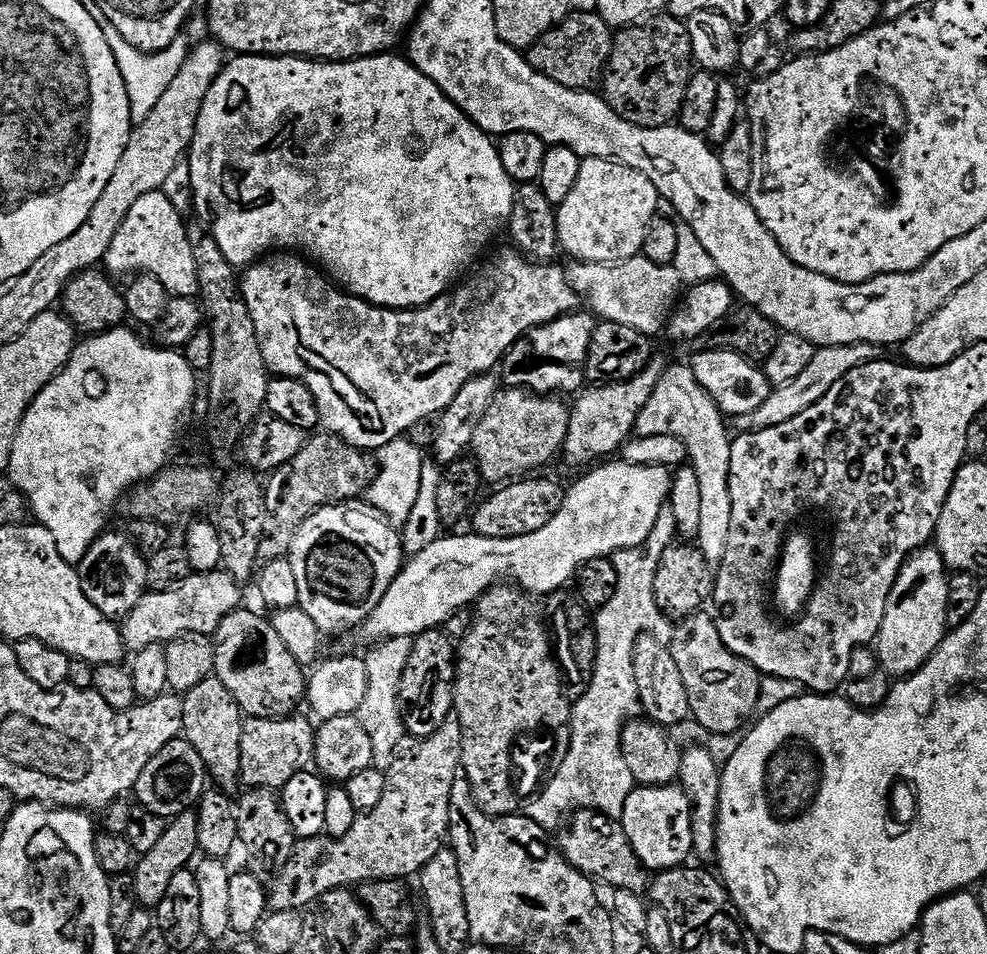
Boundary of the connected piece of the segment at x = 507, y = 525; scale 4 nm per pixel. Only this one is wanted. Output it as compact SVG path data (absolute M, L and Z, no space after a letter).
M526 476L516 481L503 485L498 492L483 500L475 507L470 518L473 533L482 537L521 537L522 534L534 533L546 526L546 522L554 516L564 501L565 487L550 478L538 478L539 476Z

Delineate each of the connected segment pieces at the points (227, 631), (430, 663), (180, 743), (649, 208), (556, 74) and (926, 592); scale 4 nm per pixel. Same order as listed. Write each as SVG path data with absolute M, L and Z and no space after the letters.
M241 606L232 612L218 626L214 634L216 653L214 654L214 675L234 694L245 717L282 718L291 716L299 704L306 700L306 672L290 654L281 635L266 615L247 612Z
M429 630L415 637L409 661L406 662L405 672L402 674L399 696L400 709L403 715L410 717L410 721L405 723L405 731L409 735L424 739L434 734L446 722L447 716L454 712L456 659L457 645L444 630Z
M177 738L162 746L162 750L146 762L146 770L142 770L138 778L134 796L146 811L163 818L173 818L199 804L200 797L206 791L204 783L209 783L209 780L208 770L202 758L198 758L198 750L194 750L188 740Z
M590 156L581 159L578 170L578 182L574 182L574 190L555 209L557 238L559 247L572 255L571 259L585 264L616 264L620 260L629 260L632 256L643 253L644 239L648 234L648 227L652 219L658 215L662 201L654 182L646 178L638 170L620 164L616 160L607 160Z
M573 11L557 28L550 29L542 38L538 38L538 42L527 49L528 65L567 88L591 89L592 83L595 80L597 83L604 75L614 39L613 29L603 15L592 12Z
M934 546L917 548L903 564L900 565L894 586L886 598L886 614L882 614L882 626L878 630L874 641L874 651L879 667L889 677L903 678L912 676L925 662L938 650L938 646L944 641L950 631L948 622L948 607L946 606L946 594L948 593L949 569L946 567L940 551Z

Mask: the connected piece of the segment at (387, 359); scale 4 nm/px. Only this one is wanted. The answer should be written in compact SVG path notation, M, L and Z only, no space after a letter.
M508 246L505 252L500 252L497 256L490 256L483 261L483 264L485 263L484 268L477 267L467 277L469 280L466 281L467 279L465 279L459 285L459 287L461 286L460 289L457 287L455 290L449 290L437 300L431 300L430 303L422 305L421 308L402 308L397 310L394 308L380 308L377 304L370 304L367 300L361 300L360 297L352 295L351 292L343 287L337 286L319 267L313 266L307 259L301 258L296 254L276 254L271 258L261 259L259 262L251 265L245 271L248 273L243 273L242 276L243 298L246 306L249 307L249 314L253 316L254 326L257 327L258 342L261 343L262 348L262 358L266 362L269 373L275 374L277 377L287 377L290 380L300 380L301 383L306 385L310 390L310 394L313 395L314 402L317 403L317 409L320 411L319 423L327 431L331 432L333 436L342 437L347 444L355 448L378 450L392 440L401 439L411 430L411 427L416 422L439 417L450 406L454 398L457 397L458 392L462 390L462 386L476 376L491 373L503 361L505 354L531 328L549 324L550 321L557 320L558 317L564 316L567 312L575 312L581 307L581 297L577 296L575 290L570 286L568 273L563 267L555 268L555 263L537 262L529 259L512 246Z

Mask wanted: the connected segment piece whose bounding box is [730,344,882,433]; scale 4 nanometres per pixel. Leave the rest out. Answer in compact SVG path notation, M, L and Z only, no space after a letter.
M847 344L846 346L821 348L814 354L814 362L810 362L810 366L806 366L806 370L802 370L802 374L798 374L798 378L794 378L794 382L773 387L766 402L762 402L762 406L758 406L758 410L754 410L750 414L731 417L731 427L733 429L736 427L735 431L742 433L757 432L781 424L797 416L814 402L821 400L826 394L826 390L830 390L830 386L834 386L834 382L846 378L846 374L850 374L850 370L868 364L871 360L879 360L881 356L882 348L879 344Z

